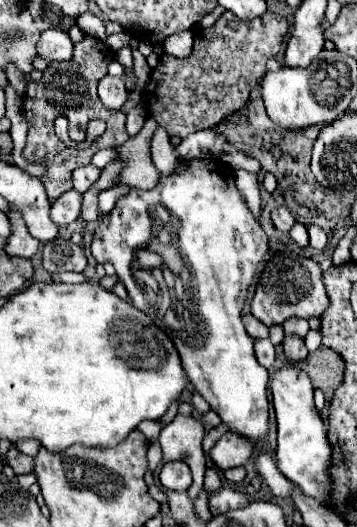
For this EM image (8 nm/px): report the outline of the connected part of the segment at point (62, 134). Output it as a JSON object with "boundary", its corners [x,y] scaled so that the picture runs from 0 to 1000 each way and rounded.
{"boundary":[[[168,220],[168,224],[157,224],[157,231],[151,231],[151,239],[157,239],[157,258],[185,273],[185,277],[196,277],[196,281],[207,281],[207,277],[218,277],[218,269],[207,269],[202,262],[196,262],[196,254],[190,254],[190,224],[185,220]]]}

